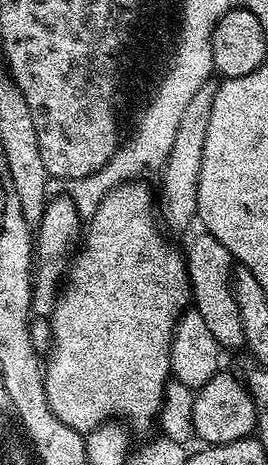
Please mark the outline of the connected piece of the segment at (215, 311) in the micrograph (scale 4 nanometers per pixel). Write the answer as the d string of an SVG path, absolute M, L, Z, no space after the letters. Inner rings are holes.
M200 232L186 249L186 265L191 305L202 312L202 321L210 328L210 333L221 348L225 351L241 349L244 346L244 333L242 315L238 313L238 300L234 300L232 291L232 253L212 234Z

